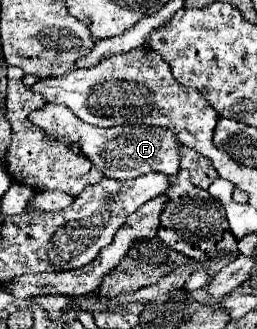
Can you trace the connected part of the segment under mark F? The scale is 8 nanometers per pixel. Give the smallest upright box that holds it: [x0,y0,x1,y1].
[28,104,180,180]

